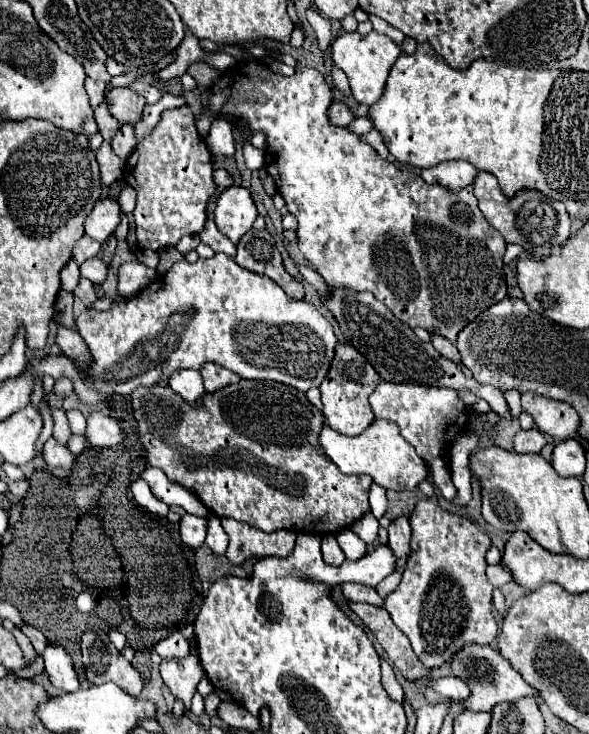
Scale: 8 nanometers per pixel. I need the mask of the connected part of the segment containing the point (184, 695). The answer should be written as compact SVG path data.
M188 655L178 661L162 661L160 673L172 695L184 703L184 709L190 709L190 701L192 695L196 693L196 685L204 675L198 657Z

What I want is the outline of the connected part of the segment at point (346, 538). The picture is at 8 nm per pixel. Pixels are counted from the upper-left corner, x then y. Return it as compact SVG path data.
M348 529L338 533L338 545L344 549L344 555L350 561L358 561L358 559L362 559L366 555L366 543Z

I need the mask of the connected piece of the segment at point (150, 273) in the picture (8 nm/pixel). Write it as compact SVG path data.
M126 261L118 269L118 295L124 299L134 297L156 279L156 271L140 261Z

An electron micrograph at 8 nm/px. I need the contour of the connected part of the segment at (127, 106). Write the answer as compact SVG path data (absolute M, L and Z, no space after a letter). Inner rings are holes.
M114 87L106 95L106 103L108 103L110 113L116 119L120 119L122 123L134 125L136 121L140 121L142 107L144 107L146 101L144 101L142 95L138 95L130 87Z

